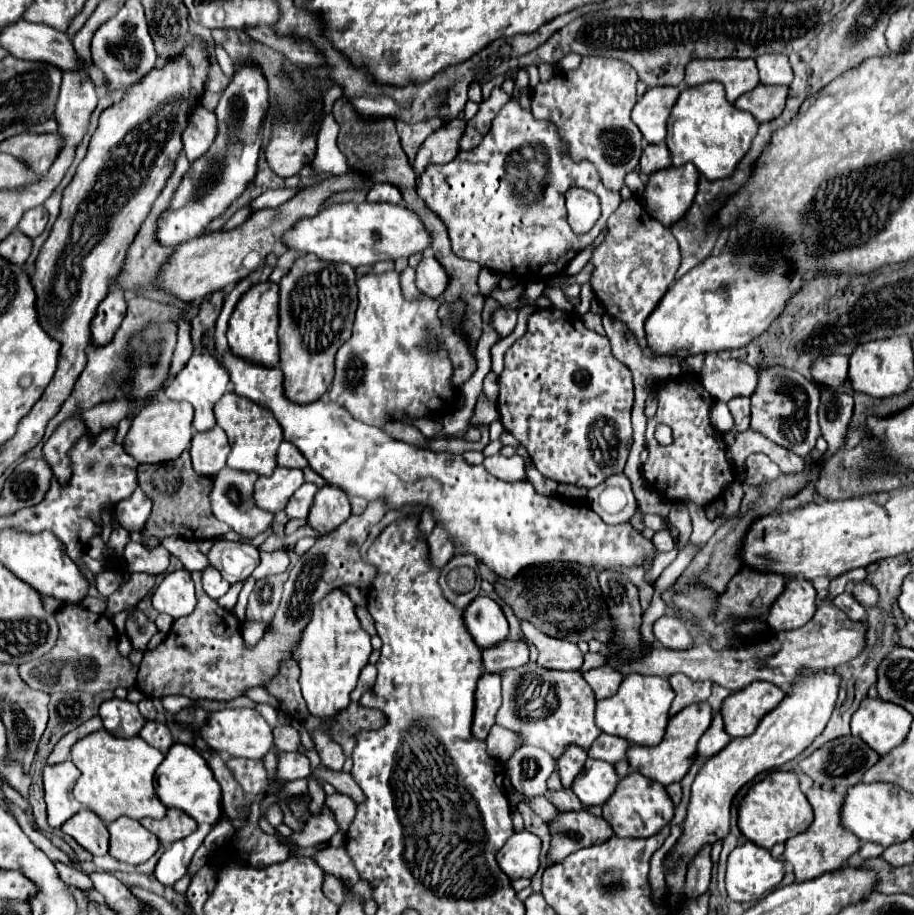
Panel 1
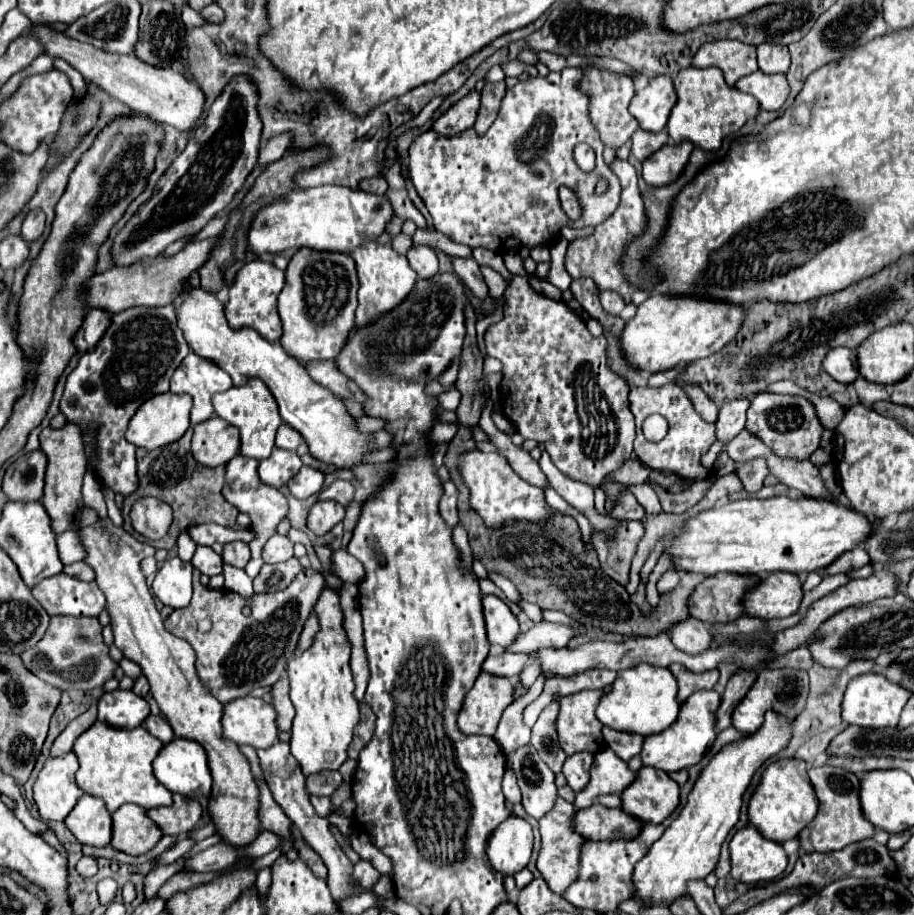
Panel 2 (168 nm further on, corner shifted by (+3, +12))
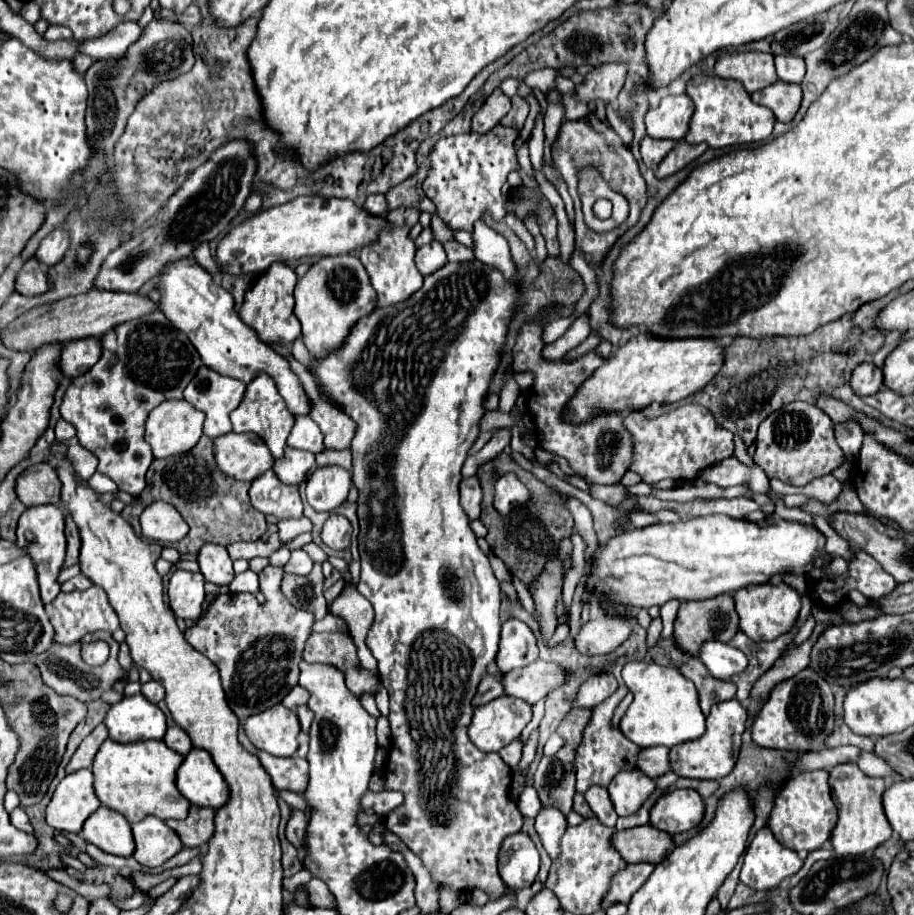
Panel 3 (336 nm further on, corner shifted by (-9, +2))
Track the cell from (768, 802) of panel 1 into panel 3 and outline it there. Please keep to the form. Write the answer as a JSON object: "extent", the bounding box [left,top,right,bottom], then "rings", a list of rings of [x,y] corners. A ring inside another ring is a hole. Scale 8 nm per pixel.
{"extent":[768,769,838,851],"rings":[[[818,769],[818,771],[796,773],[784,783],[782,791],[778,793],[778,797],[774,801],[768,827],[772,829],[774,837],[778,841],[782,841],[780,829],[790,825],[796,831],[796,835],[794,835],[794,839],[784,841],[784,847],[788,847],[792,851],[816,851],[826,843],[830,831],[834,829],[836,819],[838,819],[838,815],[836,815],[836,805],[830,795],[830,787],[828,787],[828,773],[824,769]]]}

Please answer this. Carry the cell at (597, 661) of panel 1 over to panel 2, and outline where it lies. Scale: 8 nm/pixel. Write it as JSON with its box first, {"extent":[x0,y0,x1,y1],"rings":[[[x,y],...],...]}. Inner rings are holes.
{"extent":[494,677,544,755],"rings":[[[538,677],[536,683],[526,691],[526,695],[516,699],[504,711],[504,715],[500,719],[500,725],[498,725],[498,731],[494,733],[494,739],[500,745],[502,753],[508,755],[508,753],[512,753],[512,749],[530,743],[530,727],[524,725],[522,713],[524,713],[524,707],[528,707],[542,693],[540,691],[542,687],[544,687],[544,677]]]}

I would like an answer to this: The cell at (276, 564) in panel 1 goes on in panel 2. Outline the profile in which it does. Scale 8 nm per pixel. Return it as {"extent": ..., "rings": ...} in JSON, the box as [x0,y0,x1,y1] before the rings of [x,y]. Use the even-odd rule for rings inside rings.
{"extent":[264,535,294,563],"rings":[[[274,535],[268,539],[266,547],[264,547],[264,563],[282,563],[286,559],[292,559],[294,557],[294,543],[284,537],[284,535]]]}

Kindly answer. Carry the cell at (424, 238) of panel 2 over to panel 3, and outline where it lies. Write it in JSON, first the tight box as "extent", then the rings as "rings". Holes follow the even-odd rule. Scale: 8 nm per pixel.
{"extent":[430,215,454,243],"rings":[[[432,215],[432,223],[430,223],[430,227],[432,227],[432,235],[434,235],[434,241],[438,241],[438,243],[448,243],[448,241],[454,241],[454,233],[442,223],[442,221],[438,221],[436,219],[436,215]]]}

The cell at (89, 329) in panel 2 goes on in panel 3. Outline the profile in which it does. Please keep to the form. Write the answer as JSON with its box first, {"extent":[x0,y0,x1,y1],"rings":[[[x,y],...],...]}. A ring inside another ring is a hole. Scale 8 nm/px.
{"extent":[60,337,102,377],"rings":[[[84,337],[64,343],[64,353],[60,357],[60,369],[66,377],[78,377],[86,373],[102,355],[100,337]]]}

